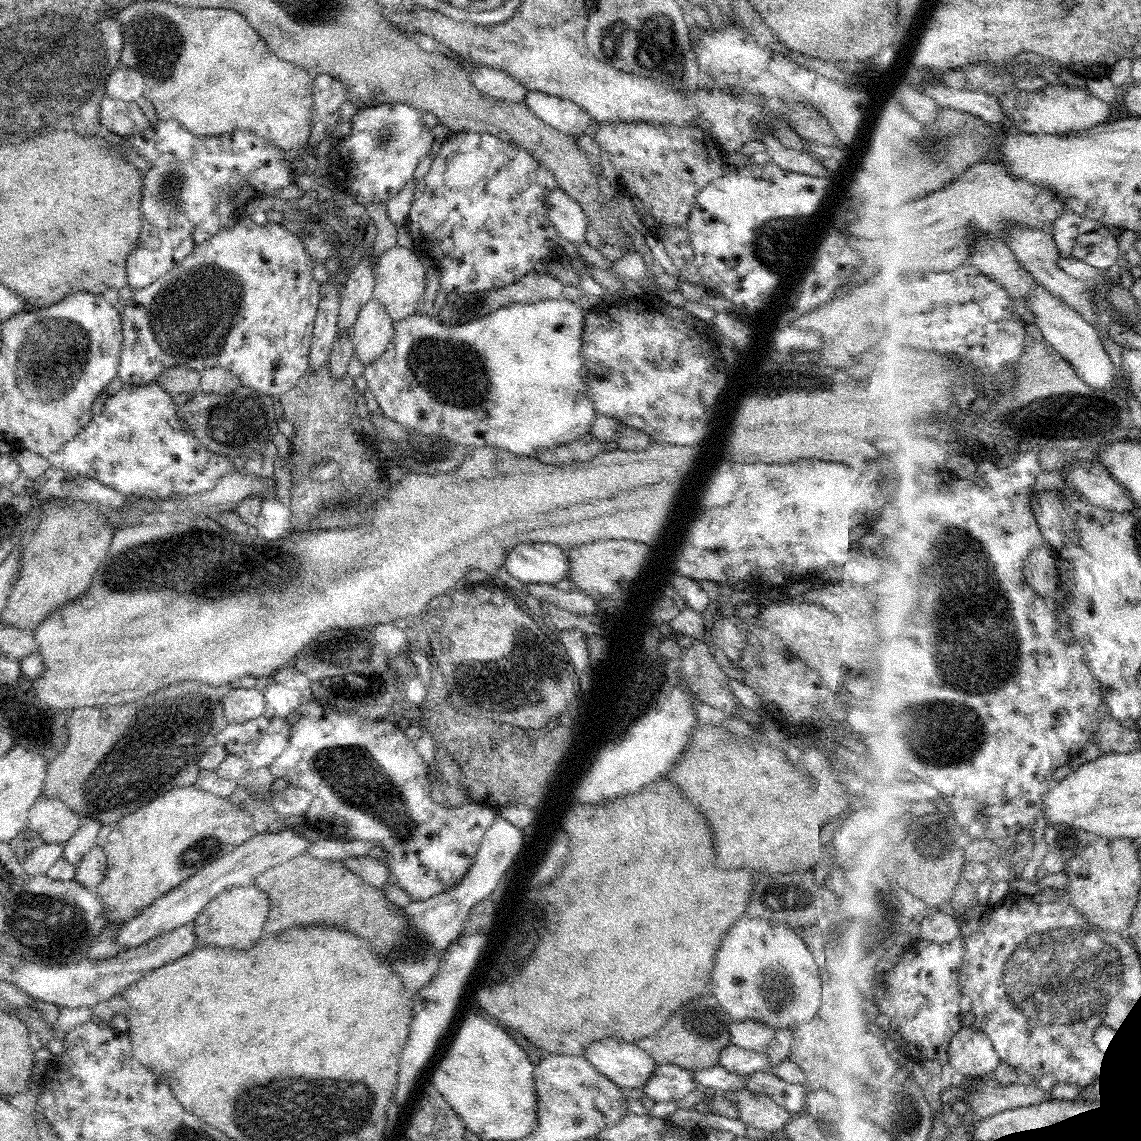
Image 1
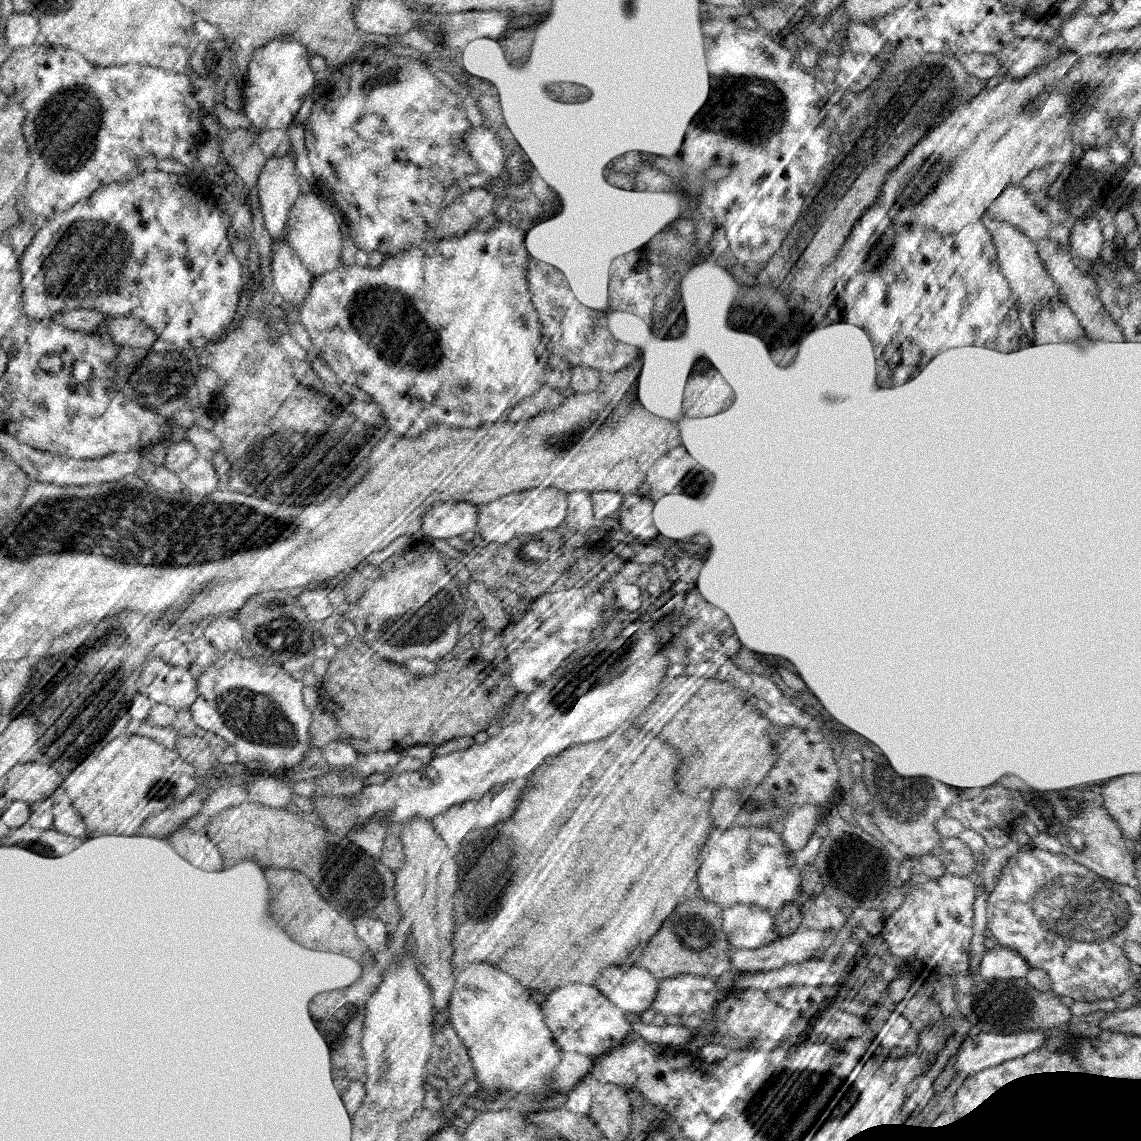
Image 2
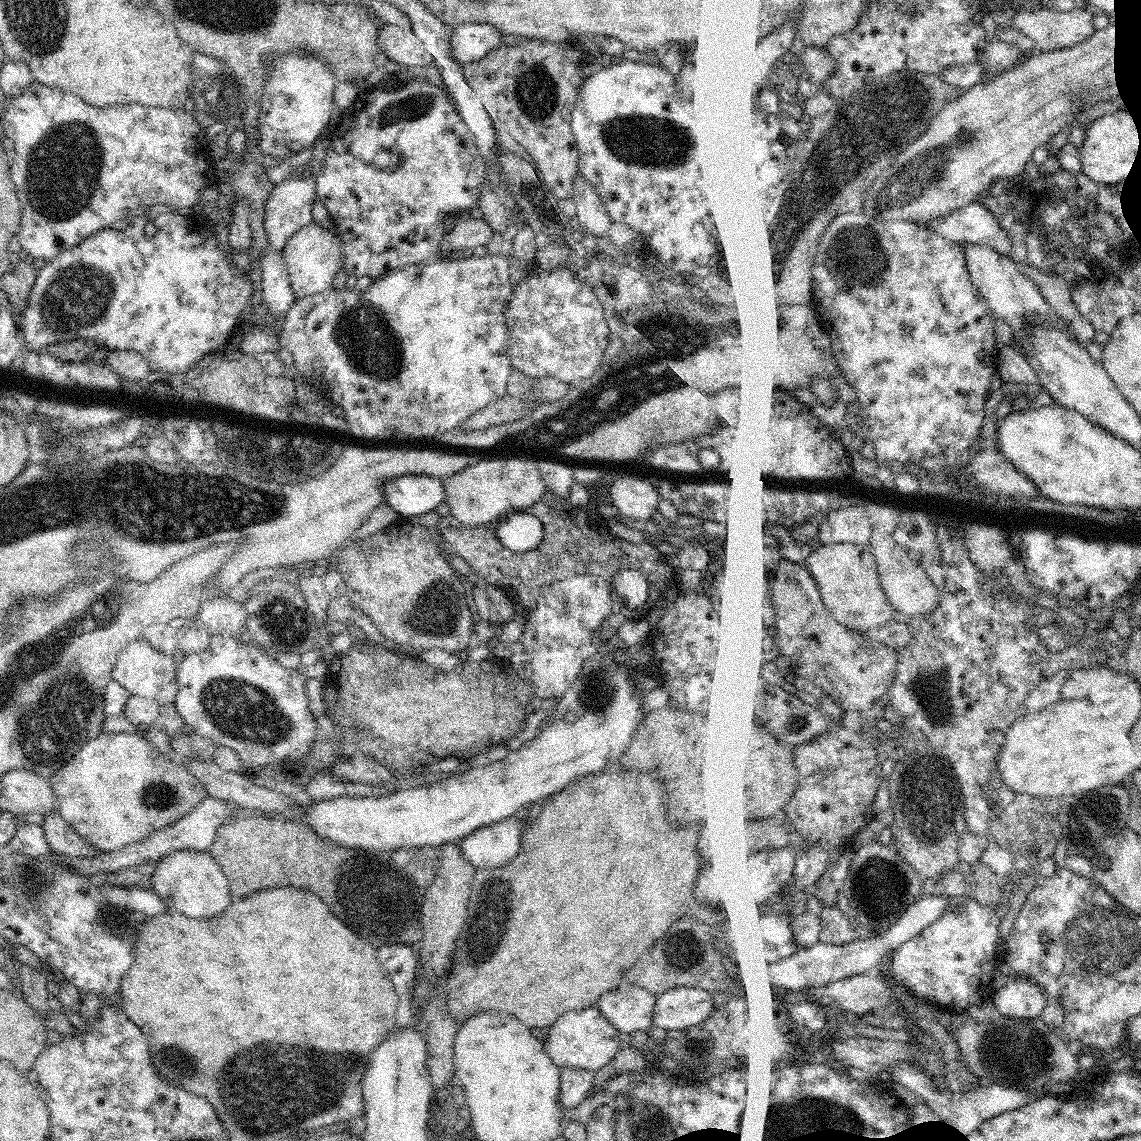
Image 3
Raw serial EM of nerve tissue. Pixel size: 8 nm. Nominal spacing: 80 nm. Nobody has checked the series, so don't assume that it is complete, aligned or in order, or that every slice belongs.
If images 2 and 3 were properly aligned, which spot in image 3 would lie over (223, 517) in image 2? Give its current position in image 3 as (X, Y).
(210, 487)

